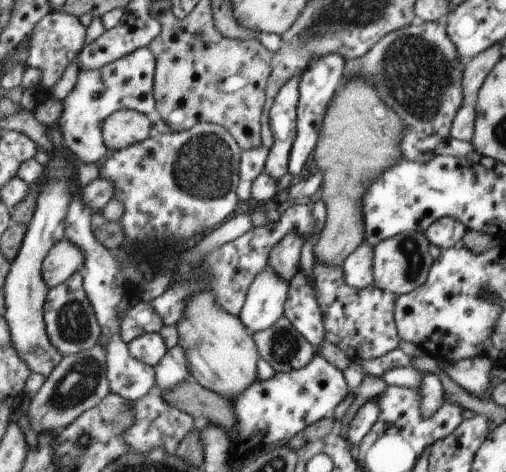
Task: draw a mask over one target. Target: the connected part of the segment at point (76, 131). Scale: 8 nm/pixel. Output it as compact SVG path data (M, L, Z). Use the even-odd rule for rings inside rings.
M147 47L96 71L79 70L77 82L63 100L64 108L58 124L63 130L65 142L82 163L102 162L108 148L103 138L102 126L106 118L123 109L133 109L139 114L155 117L153 100L153 73L155 59Z

